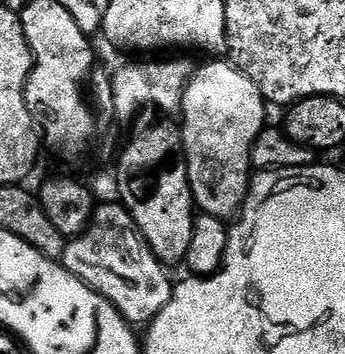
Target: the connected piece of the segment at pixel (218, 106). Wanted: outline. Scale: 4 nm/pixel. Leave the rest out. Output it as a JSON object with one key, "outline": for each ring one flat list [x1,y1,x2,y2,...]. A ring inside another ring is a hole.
{"outline":[[230,62,207,63,204,67,200,66,187,82,181,108,183,151,187,155,187,176,191,186,191,197,202,214,212,215,224,221,234,220,238,216,253,178,251,146,255,144,268,122,267,110,269,110,268,104,256,83]]}

